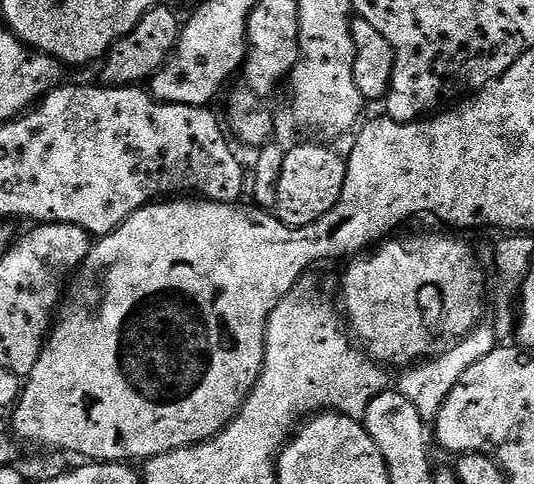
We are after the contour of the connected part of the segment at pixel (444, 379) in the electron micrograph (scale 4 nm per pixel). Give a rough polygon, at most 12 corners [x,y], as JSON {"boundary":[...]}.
{"boundary":[[479,324],[444,353],[406,367],[395,389],[434,423],[467,369],[498,345]]}

